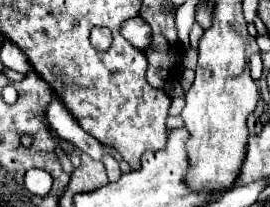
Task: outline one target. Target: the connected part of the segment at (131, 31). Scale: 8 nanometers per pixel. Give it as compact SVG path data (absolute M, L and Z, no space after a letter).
M141 16L125 20L121 24L121 34L127 42L131 42L139 50L145 50L151 44L151 28Z

